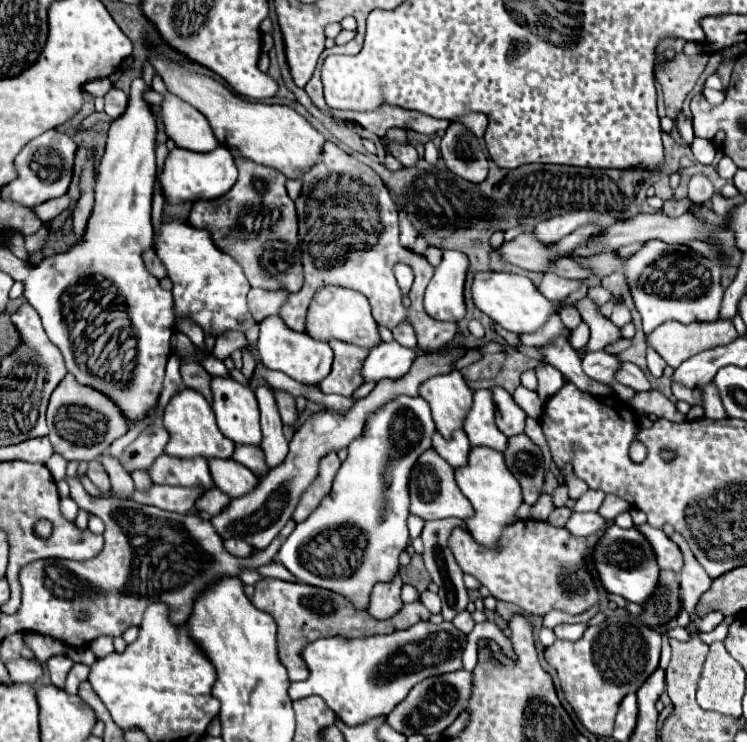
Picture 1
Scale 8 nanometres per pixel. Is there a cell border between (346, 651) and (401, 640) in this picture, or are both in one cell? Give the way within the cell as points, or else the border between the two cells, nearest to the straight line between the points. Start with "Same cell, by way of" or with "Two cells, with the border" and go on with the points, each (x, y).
Same cell, by way of (350, 672)

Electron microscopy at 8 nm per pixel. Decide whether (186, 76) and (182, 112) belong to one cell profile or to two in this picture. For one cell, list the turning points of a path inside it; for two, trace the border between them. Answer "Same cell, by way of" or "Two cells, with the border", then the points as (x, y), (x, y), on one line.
Two cells, with the border (157, 74), (165, 82), (167, 91), (186, 101), (189, 105), (196, 107), (207, 118), (220, 146)

